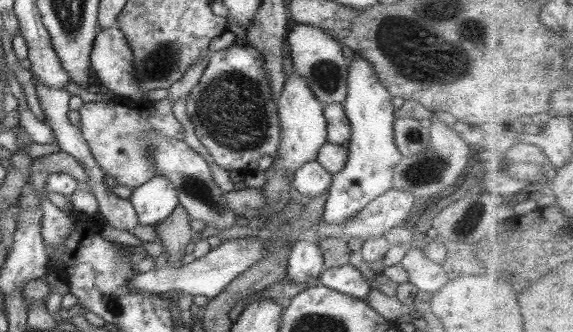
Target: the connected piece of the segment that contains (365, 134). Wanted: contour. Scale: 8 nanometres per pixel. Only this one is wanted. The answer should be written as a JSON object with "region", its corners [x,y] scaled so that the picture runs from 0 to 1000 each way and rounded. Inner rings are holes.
{"region":[[[630,172],[607,187],[606,280],[597,304],[602,352],[611,370],[611,416],[602,434],[606,479],[595,515],[581,521],[571,572],[571,605],[558,660],[571,678],[595,678],[613,660],[640,611],[682,569],[689,494],[700,479],[686,419],[684,286],[658,238],[651,202]]]}

